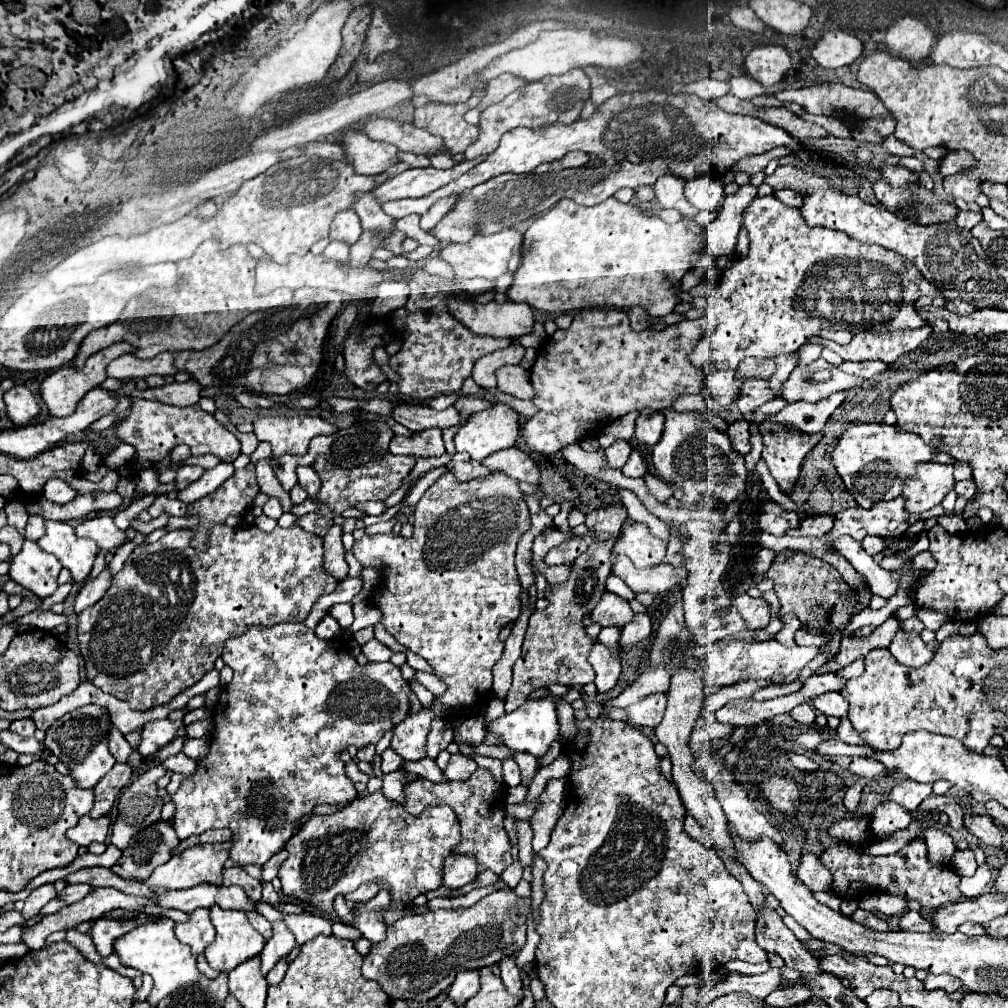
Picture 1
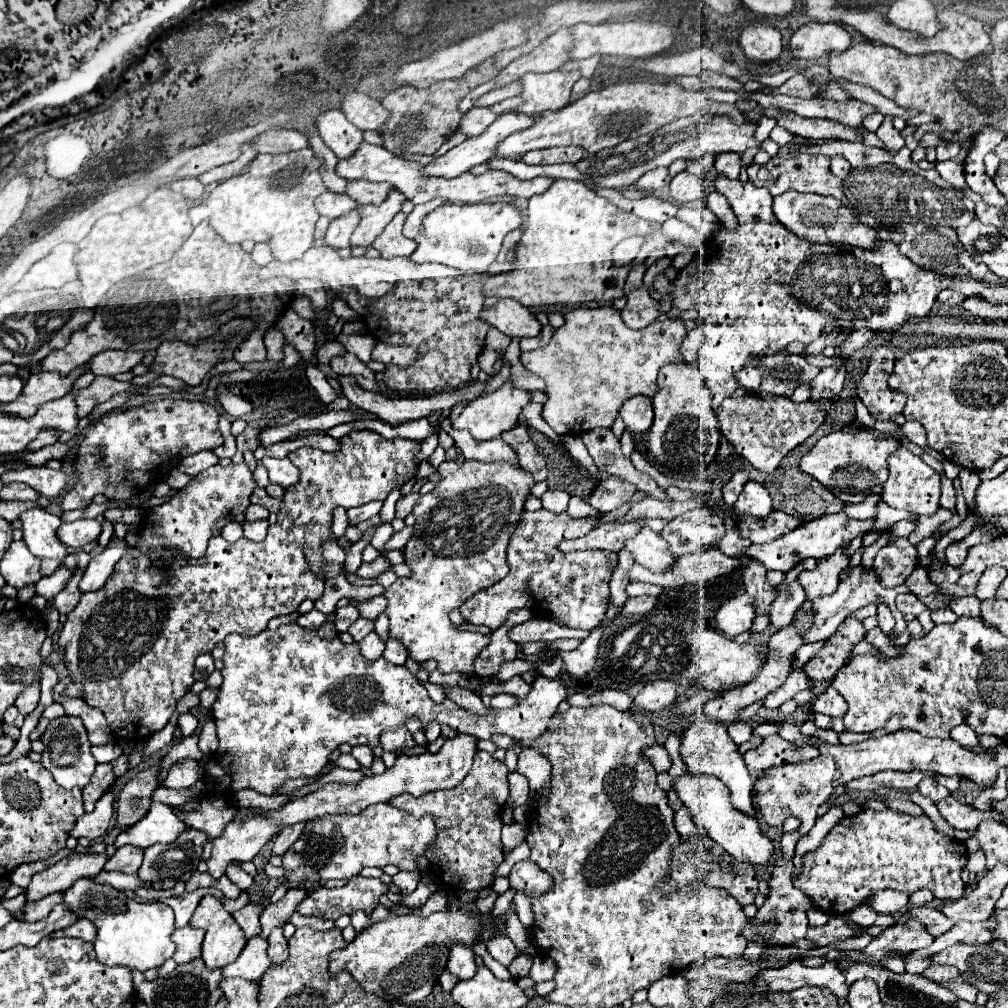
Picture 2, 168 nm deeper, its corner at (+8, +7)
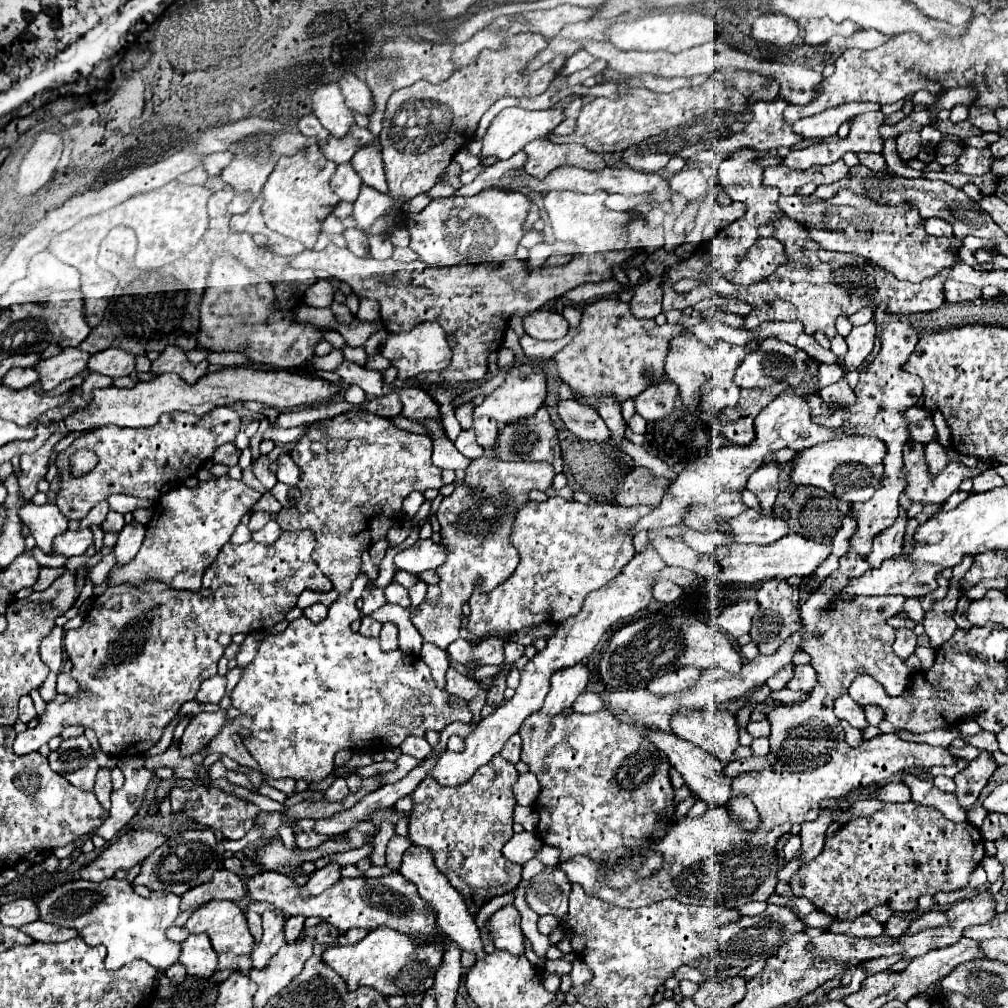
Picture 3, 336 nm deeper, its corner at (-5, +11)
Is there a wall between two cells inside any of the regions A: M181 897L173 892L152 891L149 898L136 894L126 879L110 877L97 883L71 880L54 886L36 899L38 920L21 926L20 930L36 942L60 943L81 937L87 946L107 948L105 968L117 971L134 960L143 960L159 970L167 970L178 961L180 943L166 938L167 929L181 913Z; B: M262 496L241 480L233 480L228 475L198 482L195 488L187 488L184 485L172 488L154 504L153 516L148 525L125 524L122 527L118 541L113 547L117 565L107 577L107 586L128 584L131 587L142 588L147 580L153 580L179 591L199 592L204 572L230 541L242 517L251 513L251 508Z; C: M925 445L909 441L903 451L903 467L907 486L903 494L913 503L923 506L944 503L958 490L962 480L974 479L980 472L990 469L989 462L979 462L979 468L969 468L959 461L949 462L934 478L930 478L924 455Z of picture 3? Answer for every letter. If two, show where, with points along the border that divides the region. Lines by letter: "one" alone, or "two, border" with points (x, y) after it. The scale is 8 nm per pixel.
A: two, border (38, 920), (70, 928), (77, 936)
B: two, border (146, 525), (143, 542), (133, 558), (127, 563), (117, 565)
C: one

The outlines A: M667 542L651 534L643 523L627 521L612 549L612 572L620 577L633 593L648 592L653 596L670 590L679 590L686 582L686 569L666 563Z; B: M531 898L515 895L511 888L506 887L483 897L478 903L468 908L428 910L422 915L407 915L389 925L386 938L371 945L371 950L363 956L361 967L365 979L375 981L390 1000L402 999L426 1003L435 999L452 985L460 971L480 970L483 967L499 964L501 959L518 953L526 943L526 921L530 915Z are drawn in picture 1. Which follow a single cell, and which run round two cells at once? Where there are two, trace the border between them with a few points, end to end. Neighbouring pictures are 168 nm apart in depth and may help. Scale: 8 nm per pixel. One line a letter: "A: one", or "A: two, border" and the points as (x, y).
A: two, border (614, 557), (622, 554), (638, 567), (650, 567), (665, 563)
B: one

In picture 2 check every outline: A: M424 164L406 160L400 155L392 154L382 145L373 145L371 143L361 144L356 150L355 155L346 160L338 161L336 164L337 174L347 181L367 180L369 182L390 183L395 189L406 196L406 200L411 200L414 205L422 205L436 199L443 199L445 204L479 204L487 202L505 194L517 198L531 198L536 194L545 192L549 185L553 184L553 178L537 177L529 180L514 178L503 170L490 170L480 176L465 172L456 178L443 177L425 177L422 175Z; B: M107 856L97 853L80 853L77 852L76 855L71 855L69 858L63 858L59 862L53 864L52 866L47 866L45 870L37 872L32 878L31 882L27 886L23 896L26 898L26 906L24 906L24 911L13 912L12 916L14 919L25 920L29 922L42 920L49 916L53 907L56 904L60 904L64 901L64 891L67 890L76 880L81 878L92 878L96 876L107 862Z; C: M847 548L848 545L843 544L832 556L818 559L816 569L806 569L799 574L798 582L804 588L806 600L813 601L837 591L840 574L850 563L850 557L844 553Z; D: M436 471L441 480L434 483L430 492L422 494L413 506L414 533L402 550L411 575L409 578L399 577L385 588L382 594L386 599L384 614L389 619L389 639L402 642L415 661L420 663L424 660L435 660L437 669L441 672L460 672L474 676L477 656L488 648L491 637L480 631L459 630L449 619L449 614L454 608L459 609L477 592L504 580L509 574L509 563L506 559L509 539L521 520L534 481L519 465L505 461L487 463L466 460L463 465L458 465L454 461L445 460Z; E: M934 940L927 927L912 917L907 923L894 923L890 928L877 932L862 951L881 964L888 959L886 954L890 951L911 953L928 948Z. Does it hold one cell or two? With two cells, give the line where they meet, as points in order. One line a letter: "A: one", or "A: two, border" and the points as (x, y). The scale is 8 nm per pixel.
A: one
B: two, border (63, 891), (49, 892), (37, 901), (27, 902)
C: one
D: one
E: one

